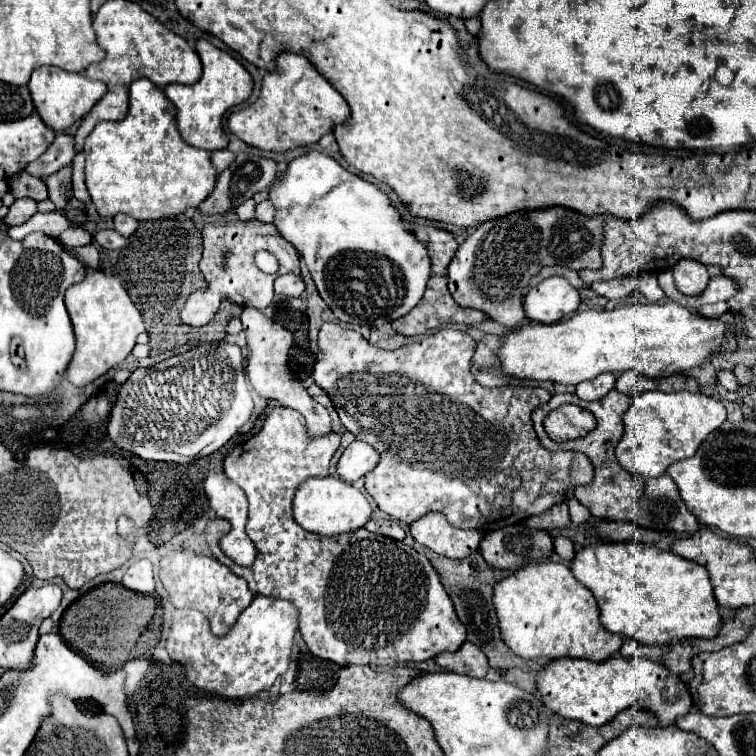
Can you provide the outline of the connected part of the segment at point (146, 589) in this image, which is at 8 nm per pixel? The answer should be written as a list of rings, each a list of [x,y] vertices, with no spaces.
[[[148,560],[134,562],[122,580],[122,586],[128,590],[134,590],[138,594],[152,594],[154,592],[154,576],[152,576],[152,564]]]

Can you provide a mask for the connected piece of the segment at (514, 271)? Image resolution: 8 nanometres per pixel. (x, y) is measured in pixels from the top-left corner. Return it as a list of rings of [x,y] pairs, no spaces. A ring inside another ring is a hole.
[[[546,208],[546,210],[534,210],[534,212],[516,212],[508,214],[496,220],[488,220],[480,226],[476,226],[474,232],[466,236],[466,240],[458,246],[456,256],[452,258],[448,266],[448,290],[456,304],[464,308],[476,308],[484,312],[490,320],[500,322],[508,330],[522,326],[526,322],[524,310],[522,310],[522,290],[528,286],[530,278],[536,276],[544,266],[568,266],[572,270],[584,270],[584,268],[602,268],[600,248],[602,248],[602,228],[604,228],[604,216],[586,218],[582,214],[576,214],[568,208]]]

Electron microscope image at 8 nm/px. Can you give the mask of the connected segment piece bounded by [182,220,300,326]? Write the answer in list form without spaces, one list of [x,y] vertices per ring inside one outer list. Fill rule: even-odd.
[[[252,220],[252,222],[234,222],[234,224],[224,224],[224,226],[206,224],[202,230],[202,240],[204,240],[204,256],[200,260],[200,272],[204,274],[208,288],[196,294],[196,298],[186,300],[186,306],[182,310],[184,324],[190,324],[190,326],[208,324],[219,309],[222,298],[230,298],[232,302],[244,308],[248,306],[248,308],[262,310],[273,303],[273,285],[278,274],[286,274],[286,272],[300,274],[296,248],[280,236],[273,223]],[[258,250],[268,250],[270,254],[278,258],[280,262],[278,274],[264,274],[262,270],[256,268],[254,254]]]

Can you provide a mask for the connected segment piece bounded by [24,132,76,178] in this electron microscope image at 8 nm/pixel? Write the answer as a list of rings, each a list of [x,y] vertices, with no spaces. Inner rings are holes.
[[[58,134],[54,138],[54,142],[48,146],[48,150],[36,158],[34,162],[30,162],[24,170],[30,174],[30,176],[36,176],[36,178],[44,178],[64,166],[68,166],[72,162],[72,158],[76,156],[76,150],[74,150],[74,136],[70,134]]]

